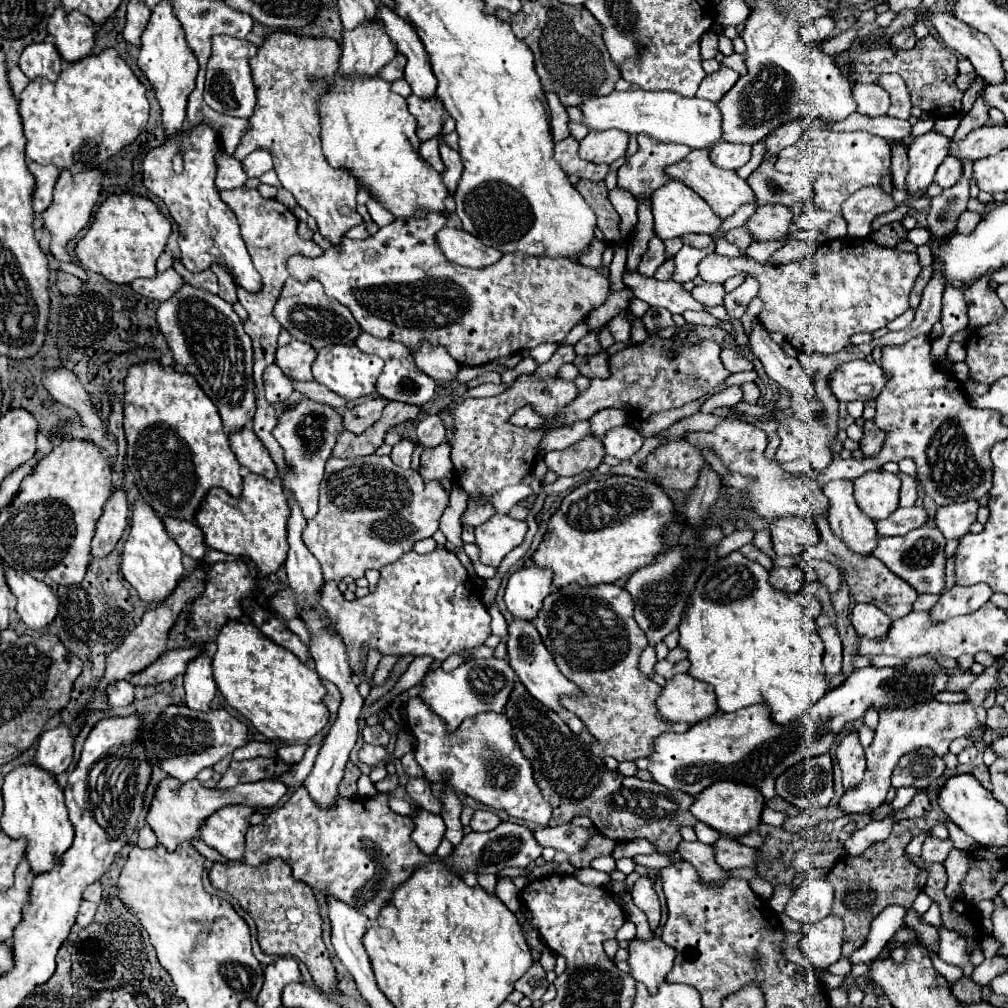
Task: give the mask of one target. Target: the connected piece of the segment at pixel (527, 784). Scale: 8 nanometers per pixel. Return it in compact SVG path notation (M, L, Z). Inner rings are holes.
M415 696L407 702L407 726L417 740L415 758L431 784L447 782L455 790L495 810L505 810L513 818L547 826L551 806L545 802L539 786L535 784L531 762L521 752L505 714L481 712L463 720L459 728L449 730L445 720L423 704L419 696ZM445 774L449 774L449 778L445 778Z

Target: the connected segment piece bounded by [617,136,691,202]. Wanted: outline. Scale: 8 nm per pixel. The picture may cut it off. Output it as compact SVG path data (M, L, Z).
M637 136L639 150L617 170L619 188L631 192L637 202L649 200L651 194L673 180L667 174L667 166L681 162L691 148L683 144L659 144L649 136Z

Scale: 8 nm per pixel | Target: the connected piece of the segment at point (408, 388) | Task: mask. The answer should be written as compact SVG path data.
M361 332L355 340L355 346L365 352L365 354L377 354L385 360L383 372L377 378L375 390L387 398L387 400L399 400L399 402L409 402L409 404L425 404L431 400L433 392L435 392L435 380L431 380L425 372L419 372L419 368L415 366L415 360L411 358L411 352L407 346L399 344L399 342L391 342L391 340L381 340L375 338L367 332Z

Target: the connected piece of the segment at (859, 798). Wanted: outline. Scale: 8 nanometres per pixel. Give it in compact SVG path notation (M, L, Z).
M931 700L931 704L923 704L919 708L889 708L887 712L881 712L879 726L875 730L875 738L871 746L865 750L867 758L867 772L865 778L859 782L857 788L847 790L839 802L839 806L845 812L871 812L879 804L885 802L887 790L891 786L891 774L897 766L899 758L907 752L919 750L919 748L931 748L937 756L945 756L949 752L949 744L955 738L961 736L975 736L985 734L989 726L985 722L979 722L975 716L975 708L971 702L963 704L943 704L937 700Z

